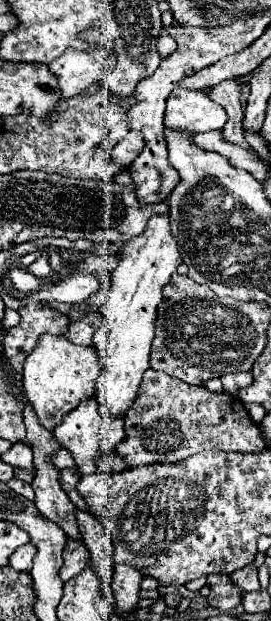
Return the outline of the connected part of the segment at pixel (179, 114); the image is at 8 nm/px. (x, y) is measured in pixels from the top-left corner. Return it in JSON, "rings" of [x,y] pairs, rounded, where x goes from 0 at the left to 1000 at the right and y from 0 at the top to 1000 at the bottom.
{"rings":[[[642,143],[613,163],[605,201],[635,208],[701,208],[723,214],[819,208],[841,195],[819,169],[790,166],[745,147]]]}

